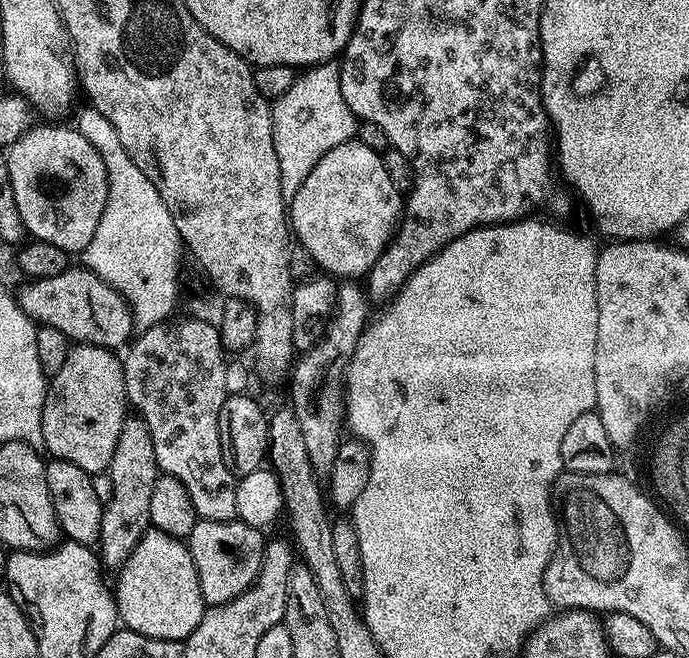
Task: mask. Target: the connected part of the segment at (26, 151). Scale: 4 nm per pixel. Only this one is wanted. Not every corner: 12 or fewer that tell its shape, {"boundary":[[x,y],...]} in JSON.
{"boundary":[[75,127],[6,149],[28,236],[80,254],[106,166]]}

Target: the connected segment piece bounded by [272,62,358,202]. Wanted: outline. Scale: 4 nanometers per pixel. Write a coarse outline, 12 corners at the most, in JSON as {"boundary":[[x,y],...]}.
{"boundary":[[339,63],[317,64],[272,104],[282,198],[357,135]]}

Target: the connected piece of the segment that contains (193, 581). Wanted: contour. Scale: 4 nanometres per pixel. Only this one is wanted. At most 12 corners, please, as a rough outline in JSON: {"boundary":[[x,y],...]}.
{"boundary":[[144,533],[115,573],[123,627],[184,640],[206,607],[187,543]]}

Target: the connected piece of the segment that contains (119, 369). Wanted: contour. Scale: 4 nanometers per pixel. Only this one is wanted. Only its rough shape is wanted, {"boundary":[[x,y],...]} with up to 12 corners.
{"boundary":[[73,343],[42,406],[47,455],[107,473],[121,357]]}

